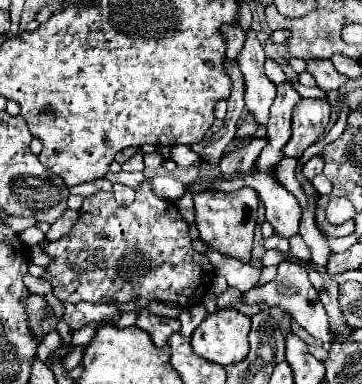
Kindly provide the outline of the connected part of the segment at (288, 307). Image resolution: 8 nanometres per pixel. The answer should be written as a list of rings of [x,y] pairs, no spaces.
[[[292,262],[278,264],[276,278],[272,282],[268,282],[266,286],[262,286],[262,288],[248,290],[244,294],[244,300],[246,302],[256,302],[256,304],[266,302],[268,306],[284,308],[308,334],[312,334],[320,342],[330,342],[332,338],[338,338],[338,334],[330,332],[330,324],[328,324],[328,318],[326,318],[324,306],[320,304],[320,296],[318,296],[318,292],[314,290],[314,286],[308,280],[308,272],[298,264],[292,264]]]

